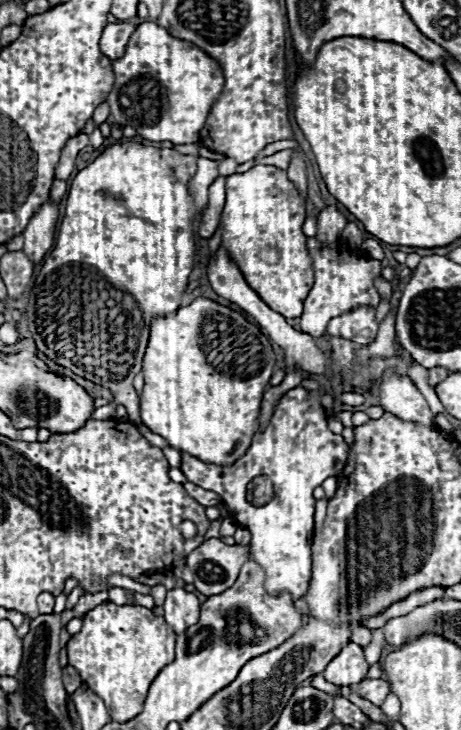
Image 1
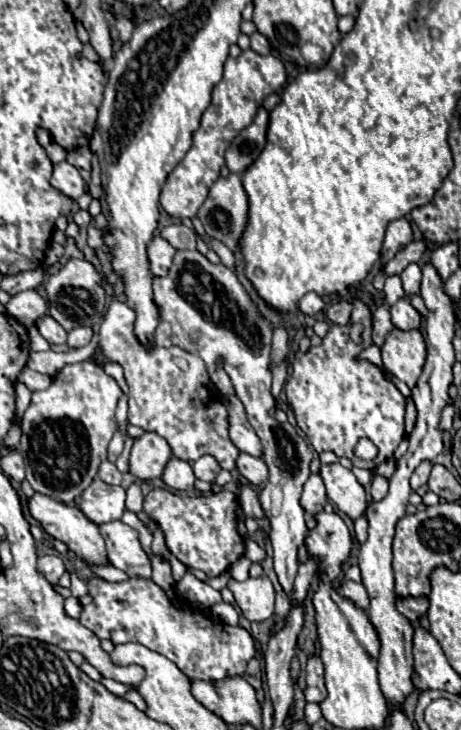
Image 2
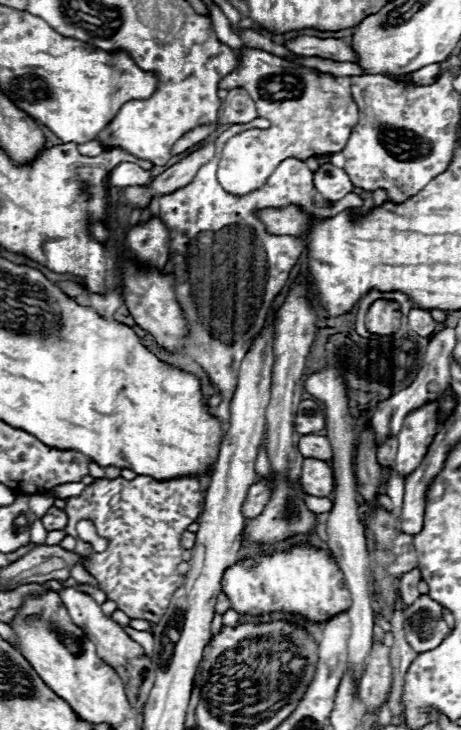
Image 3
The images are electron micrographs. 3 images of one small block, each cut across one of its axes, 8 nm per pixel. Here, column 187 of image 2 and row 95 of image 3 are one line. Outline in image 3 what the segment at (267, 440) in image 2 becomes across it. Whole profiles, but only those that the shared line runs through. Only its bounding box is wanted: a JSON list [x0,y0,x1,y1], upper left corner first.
[218,48,358,196]

